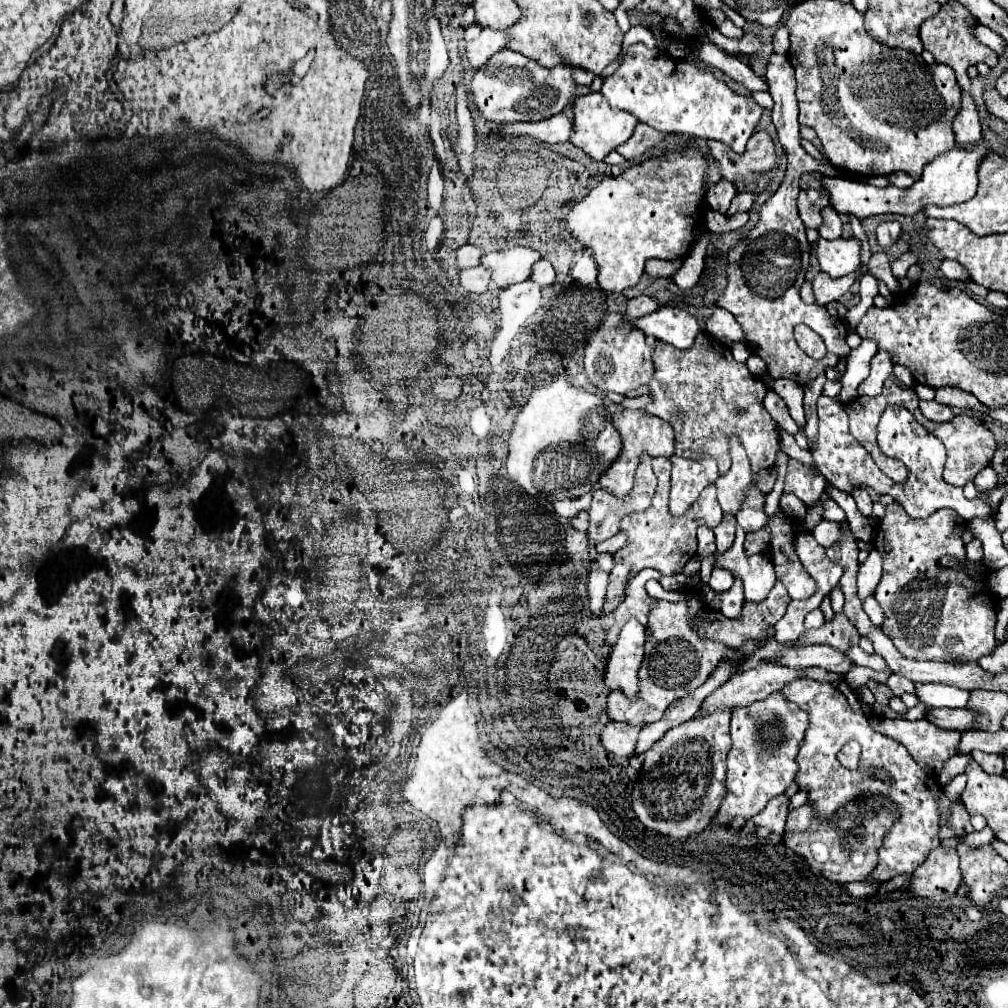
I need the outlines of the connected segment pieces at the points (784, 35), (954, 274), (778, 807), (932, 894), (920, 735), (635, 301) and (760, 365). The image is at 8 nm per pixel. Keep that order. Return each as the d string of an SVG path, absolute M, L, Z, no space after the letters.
M779 26L779 30L773 36L773 48L777 54L787 54L789 50L789 30L785 26Z
M943 260L943 262L941 262L941 272L943 272L943 276L949 278L949 280L963 282L969 280L969 274L967 274L957 262L953 262L953 260Z
M783 794L783 796L773 798L773 802L769 802L765 806L765 810L761 810L757 816L753 816L753 822L757 826L769 828L773 834L783 834L787 814L789 814L789 796Z
M937 846L931 850L929 858L913 872L909 888L915 896L943 902L957 892L961 880L963 878L961 878L957 850Z
M875 716L875 718L871 718L869 722L871 722L871 726L873 726L877 732L881 732L881 734L885 734L885 736L889 736L889 738L901 742L901 744L909 750L909 754L915 758L915 762L921 766L921 770L925 770L925 774L929 774L929 778L935 778L935 780L939 780L939 774L941 774L945 762L947 762L951 756L957 754L957 742L961 740L961 732L943 730L943 728L935 726L933 722L929 722L929 720L911 722L911 720L901 720L901 718Z
M637 296L637 298L631 298L627 302L627 318L629 320L635 320L635 318L641 318L645 314L653 314L653 310L659 310L661 308L661 302L657 298L651 298L651 296Z
M751 354L749 356L749 360L747 360L747 368L751 370L751 374L755 374L755 376L761 376L761 374L765 374L765 362L757 356L757 354Z

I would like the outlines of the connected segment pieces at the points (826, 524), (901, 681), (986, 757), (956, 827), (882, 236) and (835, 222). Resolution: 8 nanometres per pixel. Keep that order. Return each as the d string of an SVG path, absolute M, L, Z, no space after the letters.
M821 520L811 532L813 532L815 540L825 548L833 546L833 542L839 542L843 538L843 530L841 530L839 522L831 522L831 520Z
M893 674L893 676L887 680L887 686L893 690L893 694L895 694L895 696L903 696L905 692L917 694L915 682L907 680L907 678L905 678L905 676L901 676L901 674Z
M973 750L973 760L987 772L987 774L1001 774L1005 768L1003 768L1003 758L997 756L997 754L985 754L985 752L979 752L979 750Z
M955 802L952 804L948 823L951 829L960 836L965 836L974 831L970 822L970 815L962 803Z
M889 220L889 222L879 224L879 228L877 228L877 242L879 242L879 246L891 248L897 242L899 232L901 232L901 226L895 220Z
M825 208L825 210L821 210L821 216L823 216L823 224L819 226L819 236L827 238L827 240L839 238L841 236L841 220L839 220L837 212L833 208Z

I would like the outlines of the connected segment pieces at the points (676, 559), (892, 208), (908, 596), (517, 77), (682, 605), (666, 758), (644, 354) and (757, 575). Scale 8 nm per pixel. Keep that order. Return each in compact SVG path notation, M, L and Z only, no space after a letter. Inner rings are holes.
M653 458L653 472L659 480L655 500L647 510L627 514L621 520L621 530L627 532L627 544L615 554L617 562L631 564L631 576L641 572L643 568L655 568L665 576L673 576L681 572L681 568L695 556L695 532L699 526L717 528L723 520L721 506L717 502L717 488L709 484L701 496L693 502L693 506L683 516L669 514L669 486L671 486L671 462L667 458Z
M985 140L975 142L973 146L965 146L965 148L955 146L953 150L939 154L933 162L929 162L923 176L917 182L913 182L911 188L905 188L905 190L895 188L895 186L875 188L871 184L855 182L849 178L825 178L823 186L829 190L831 204L837 212L855 214L861 220L867 216L873 216L873 214L913 216L927 204L955 206L955 204L961 204L961 202L967 202L969 198L973 198L973 194L977 194L977 186L979 186L977 170L981 166L981 158L985 158L987 152L989 152L989 146Z
M893 502L887 506L887 512L883 516L883 520L879 520L879 526L877 526L877 532L873 534L873 546L877 550L881 550L881 558L883 558L883 576L881 576L881 582L875 590L875 600L881 604L881 608L885 610L885 622L883 622L883 632L893 640L895 648L905 656L905 658L911 658L911 660L941 660L941 662L975 662L979 660L981 656L985 654L991 654L993 648L997 646L997 640L995 640L995 634L993 634L993 628L995 628L995 622L997 622L997 596L989 590L989 584L987 584L987 578L985 578L985 564L983 562L975 562L973 564L973 572L975 574L969 574L969 562L967 562L967 554L965 554L965 542L961 538L963 530L967 528L967 522L955 512L955 510L949 510L949 508L941 508L937 512L933 512L929 518L911 518L909 514L905 514L905 508L899 506L899 502ZM943 556L951 556L951 558L957 558L957 564L959 568L947 568L947 566L941 566L939 564L939 558Z
M505 48L475 72L473 80L469 82L469 92L483 118L491 122L531 122L551 118L563 112L567 104L575 102L577 82L573 80L573 72L575 68L571 66L545 68L523 54Z
M691 598L681 602L655 600L649 610L649 632L639 670L637 698L625 698L621 690L613 690L607 700L607 714L613 722L629 722L631 726L651 724L663 716L671 702L697 690L711 676L729 648L723 642L713 642L699 634L701 622L697 620L697 612L697 602L691 602Z
M715 710L713 714L691 718L669 730L645 752L643 770L633 790L633 810L647 828L671 838L685 838L711 822L727 792L725 758L731 748L729 720L731 710Z
M609 314L607 320L595 328L585 346L585 372L595 388L603 392L627 394L643 384L649 384L655 374L653 348L647 344L645 334L637 330L623 314Z
M737 526L737 538L729 552L717 558L715 566L729 570L733 576L739 576L745 586L745 600L761 602L769 594L769 590L777 582L777 574L773 570L773 562L767 560L763 554L745 556L743 554L743 542L745 530Z

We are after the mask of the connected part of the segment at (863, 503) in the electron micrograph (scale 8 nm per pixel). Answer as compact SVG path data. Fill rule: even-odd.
M855 488L855 490L851 492L851 496L855 498L859 512L861 512L863 516L871 516L871 506L873 506L873 500L871 500L871 496L869 496L867 488Z

